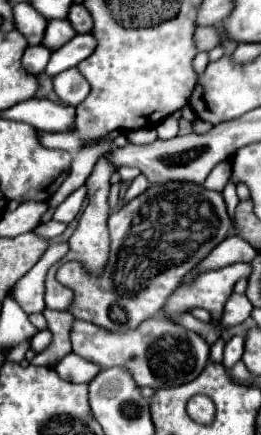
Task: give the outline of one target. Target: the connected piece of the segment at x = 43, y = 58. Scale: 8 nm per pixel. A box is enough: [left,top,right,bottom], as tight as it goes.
[21,46,51,74]

